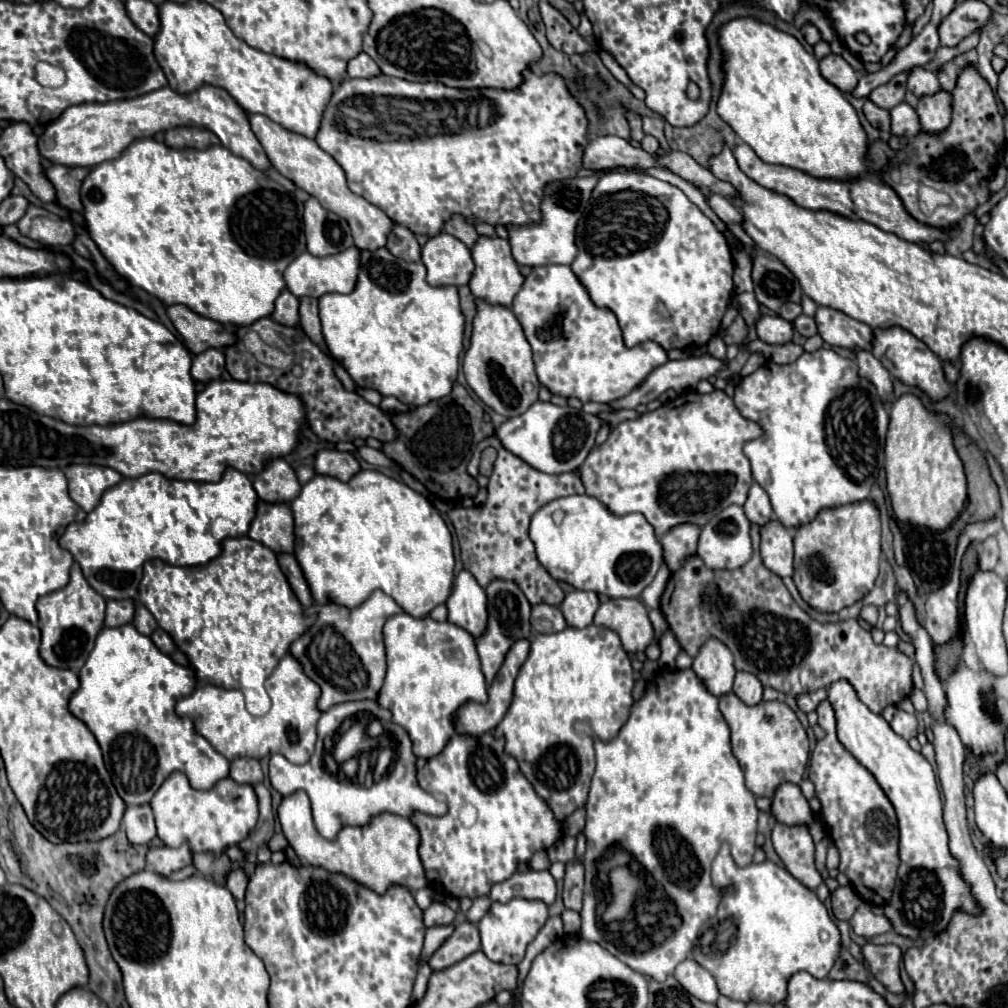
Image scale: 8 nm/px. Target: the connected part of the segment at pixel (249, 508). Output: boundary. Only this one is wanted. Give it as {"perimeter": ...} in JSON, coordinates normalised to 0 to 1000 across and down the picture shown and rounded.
{"perimeter":[[[223,464],[217,478],[182,478],[168,476],[158,468],[148,468],[138,474],[122,474],[118,480],[106,484],[96,504],[90,506],[82,518],[72,518],[64,524],[59,542],[72,550],[94,587],[112,595],[134,593],[144,556],[158,554],[174,562],[201,562],[219,550],[219,538],[223,534],[245,530],[253,514],[253,504],[255,488],[251,486],[249,474],[233,464]]]}

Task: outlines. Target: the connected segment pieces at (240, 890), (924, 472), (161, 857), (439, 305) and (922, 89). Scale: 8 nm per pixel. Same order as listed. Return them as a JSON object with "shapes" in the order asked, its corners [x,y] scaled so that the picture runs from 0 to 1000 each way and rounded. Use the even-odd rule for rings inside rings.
{"shapes":[[[[239,861],[231,863],[231,867],[229,867],[227,873],[225,873],[225,883],[233,889],[233,893],[241,893],[241,889],[243,889],[243,881],[245,881],[243,865],[241,865]]],[[[896,391],[886,399],[882,415],[879,487],[884,492],[888,514],[924,526],[939,526],[951,514],[959,496],[955,458],[945,442],[941,413],[920,407],[906,391]]],[[[182,837],[178,841],[150,841],[146,847],[146,855],[150,857],[150,861],[160,867],[160,869],[168,869],[174,863],[180,863],[188,857],[191,857],[191,845],[188,837]]],[[[374,246],[374,248],[358,248],[358,256],[356,256],[356,272],[354,272],[354,282],[350,286],[348,292],[320,292],[316,296],[316,317],[320,323],[320,335],[322,341],[328,349],[328,353],[348,371],[348,375],[352,377],[352,381],[356,385],[370,385],[374,387],[378,393],[392,393],[394,397],[398,397],[400,401],[410,401],[410,403],[420,403],[428,397],[436,397],[439,393],[443,393],[443,389],[447,389],[447,383],[453,375],[453,367],[455,367],[455,351],[459,347],[459,321],[461,315],[455,308],[455,294],[453,294],[453,286],[451,284],[426,284],[422,280],[422,264],[420,260],[404,260],[404,258],[396,258],[394,254],[388,254],[388,250],[384,246]]],[[[906,65],[902,69],[902,77],[900,77],[900,87],[908,93],[908,95],[916,95],[916,93],[928,93],[932,89],[932,79],[928,75],[928,71],[916,67],[916,65]]]]}

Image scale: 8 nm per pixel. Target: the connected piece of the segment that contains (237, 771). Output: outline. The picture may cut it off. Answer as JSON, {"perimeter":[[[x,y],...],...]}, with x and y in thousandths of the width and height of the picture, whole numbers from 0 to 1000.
{"perimeter":[[[233,752],[229,756],[229,768],[227,768],[233,776],[237,778],[257,778],[261,776],[261,764],[255,752]]]}

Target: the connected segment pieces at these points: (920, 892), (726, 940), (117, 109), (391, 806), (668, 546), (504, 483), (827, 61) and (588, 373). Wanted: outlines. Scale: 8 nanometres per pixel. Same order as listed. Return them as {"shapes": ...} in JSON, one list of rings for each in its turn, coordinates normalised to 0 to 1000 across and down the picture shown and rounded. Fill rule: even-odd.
{"shapes":[[[[830,675],[820,683],[820,694],[826,700],[830,714],[832,736],[868,770],[892,812],[892,871],[884,893],[878,897],[878,909],[886,915],[886,923],[900,931],[930,927],[941,917],[945,903],[967,905],[967,895],[961,887],[961,877],[951,869],[951,855],[941,847],[939,823],[936,817],[936,798],[926,770],[924,758],[914,746],[904,744],[900,734],[890,730],[882,716],[864,706],[840,675]]],[[[721,837],[707,853],[705,873],[709,881],[717,883],[717,889],[713,895],[711,907],[703,915],[703,921],[697,921],[697,925],[688,937],[688,950],[707,966],[711,980],[717,988],[723,988],[735,994],[753,992],[753,994],[777,996],[781,988],[781,972],[785,966],[801,962],[809,970],[820,968],[820,964],[826,960],[828,952],[832,950],[834,929],[820,901],[809,889],[807,883],[799,881],[777,859],[771,859],[765,853],[733,861],[721,843]]],[[[168,85],[158,87],[154,91],[126,97],[126,99],[110,99],[110,101],[90,101],[90,103],[74,103],[61,111],[61,115],[43,125],[37,147],[39,153],[53,163],[61,165],[96,165],[104,159],[112,159],[118,155],[130,139],[142,135],[154,135],[158,131],[166,131],[176,125],[203,125],[213,131],[223,147],[229,147],[235,155],[247,159],[253,167],[267,167],[267,159],[253,137],[243,109],[221,89],[215,85],[199,85],[193,91],[182,95],[172,91]]],[[[358,694],[356,698],[334,698],[332,702],[326,702],[324,706],[318,708],[316,716],[314,716],[314,738],[313,738],[313,746],[311,750],[303,756],[303,758],[291,758],[287,756],[281,748],[271,748],[267,754],[267,772],[271,768],[271,782],[277,784],[281,790],[291,788],[293,784],[303,784],[307,794],[309,794],[309,804],[311,804],[311,813],[313,819],[316,823],[318,829],[322,831],[332,831],[334,825],[348,817],[348,819],[362,819],[372,808],[378,806],[388,806],[388,808],[396,808],[396,810],[408,810],[408,806],[418,804],[422,808],[430,808],[430,810],[438,810],[439,806],[443,806],[443,800],[438,798],[438,794],[434,794],[432,790],[420,786],[414,778],[414,770],[412,770],[412,750],[408,744],[408,734],[404,730],[404,726],[390,718],[388,714],[388,706],[376,702],[376,698],[372,694]],[[354,706],[368,706],[372,712],[376,712],[376,716],[380,718],[380,722],[386,726],[386,730],[392,734],[392,756],[388,758],[388,762],[384,764],[384,768],[370,780],[360,780],[360,778],[350,778],[350,776],[338,776],[336,770],[332,766],[326,766],[324,760],[320,758],[320,740],[322,734],[328,732],[334,722],[338,720],[338,716]]],[[[689,520],[670,522],[656,534],[658,554],[666,567],[674,565],[678,562],[678,556],[682,556],[682,552],[689,550],[691,536],[693,536],[693,522],[689,522]]],[[[491,433],[479,437],[471,444],[469,456],[473,456],[473,448],[477,448],[483,442],[489,442],[493,446],[493,456],[485,472],[483,498],[479,498],[477,502],[469,502],[469,504],[453,502],[445,506],[445,516],[449,518],[449,524],[457,540],[459,563],[465,565],[479,583],[489,573],[507,575],[507,577],[513,577],[513,581],[521,587],[527,599],[541,597],[547,601],[555,601],[561,589],[555,583],[555,579],[543,569],[543,565],[535,560],[531,552],[531,542],[525,534],[525,518],[527,518],[527,512],[539,500],[551,494],[557,494],[557,492],[580,490],[580,484],[570,468],[547,472],[547,470],[527,464],[523,458],[503,448]]],[[[822,54],[813,62],[814,73],[828,83],[834,91],[846,91],[848,83],[852,81],[852,73],[834,54]]],[[[564,264],[529,266],[509,298],[511,310],[523,339],[529,347],[531,371],[547,389],[580,399],[608,399],[632,385],[642,371],[662,359],[662,349],[650,339],[620,345],[612,315],[600,306],[590,306],[582,288]],[[559,310],[559,315],[553,315]],[[543,325],[549,329],[543,333]]]]}

